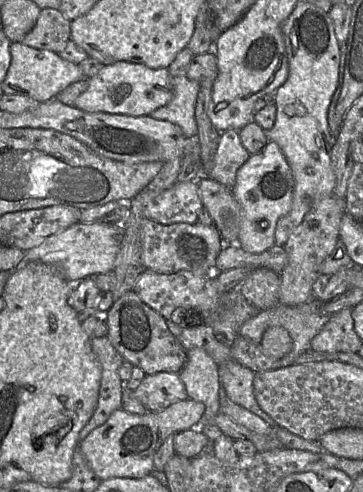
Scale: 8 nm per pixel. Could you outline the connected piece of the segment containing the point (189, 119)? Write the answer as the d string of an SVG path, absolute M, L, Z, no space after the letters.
M187 76L173 78L173 97L171 101L149 114L157 120L166 120L178 125L186 137L197 135L195 105L199 82Z

